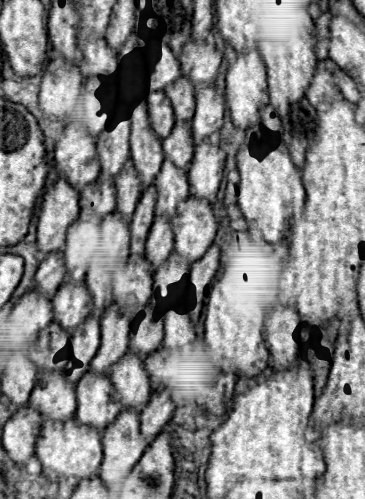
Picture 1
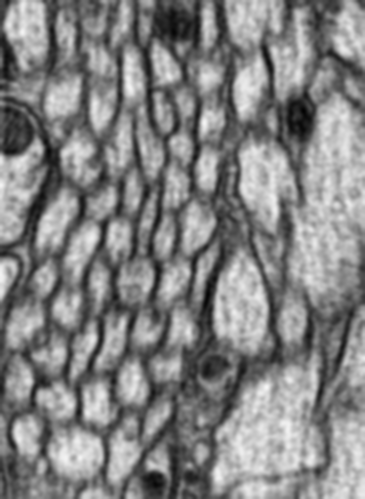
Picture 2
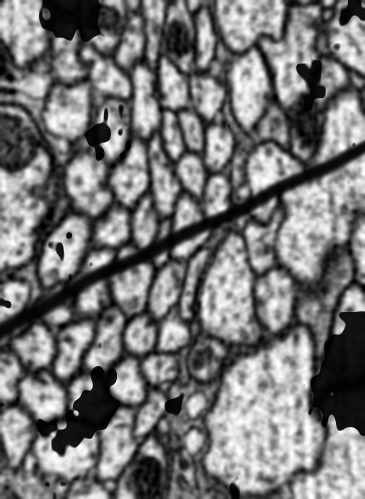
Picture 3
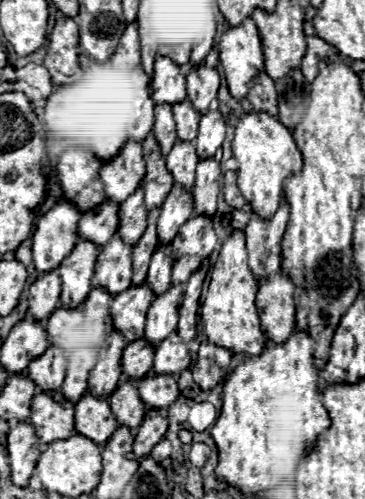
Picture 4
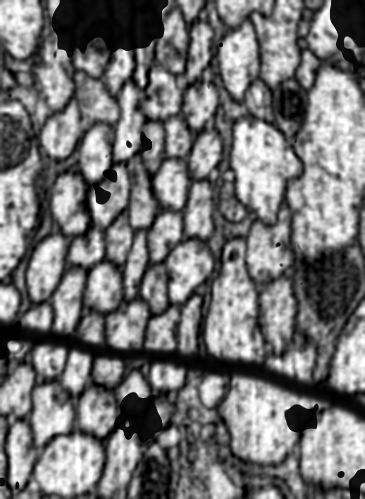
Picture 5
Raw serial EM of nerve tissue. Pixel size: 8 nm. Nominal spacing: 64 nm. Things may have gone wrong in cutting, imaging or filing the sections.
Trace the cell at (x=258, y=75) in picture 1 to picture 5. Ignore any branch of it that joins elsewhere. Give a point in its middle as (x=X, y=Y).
(x=238, y=50)

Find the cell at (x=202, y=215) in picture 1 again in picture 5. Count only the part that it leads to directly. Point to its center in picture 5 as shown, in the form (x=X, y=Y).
(x=188, y=266)

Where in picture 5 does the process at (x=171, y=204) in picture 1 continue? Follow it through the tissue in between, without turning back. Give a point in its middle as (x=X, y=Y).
(x=167, y=231)

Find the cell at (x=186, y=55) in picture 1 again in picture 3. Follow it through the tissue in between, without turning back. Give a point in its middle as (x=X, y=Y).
(x=207, y=96)

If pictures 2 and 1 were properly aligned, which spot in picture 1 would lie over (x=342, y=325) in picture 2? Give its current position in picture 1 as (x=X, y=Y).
(x=332, y=331)

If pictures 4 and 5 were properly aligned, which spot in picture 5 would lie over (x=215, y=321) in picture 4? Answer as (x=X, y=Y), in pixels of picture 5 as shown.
(x=215, y=345)

